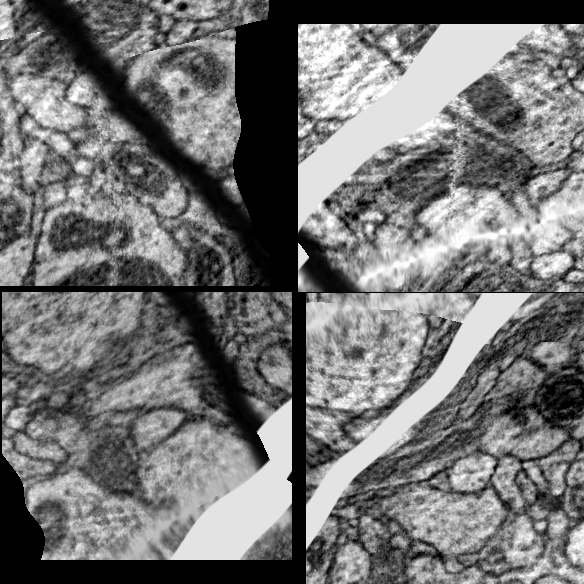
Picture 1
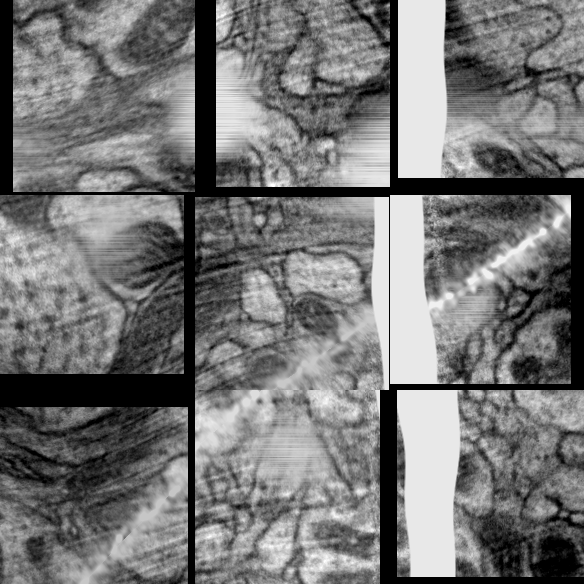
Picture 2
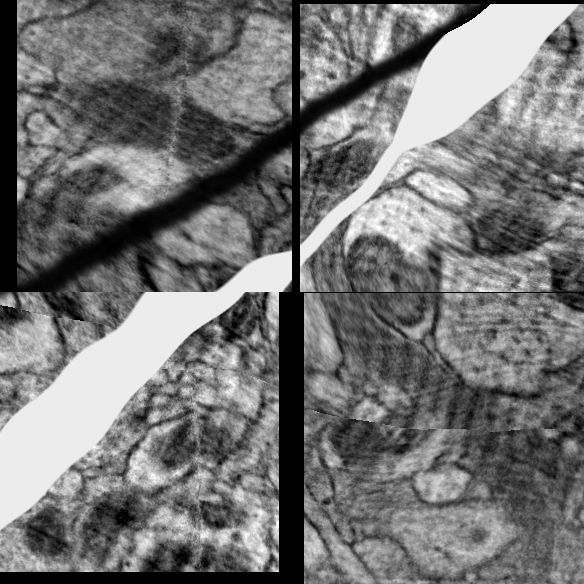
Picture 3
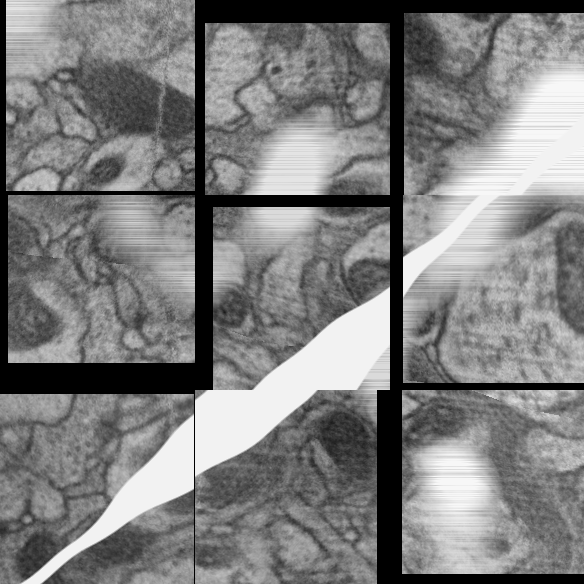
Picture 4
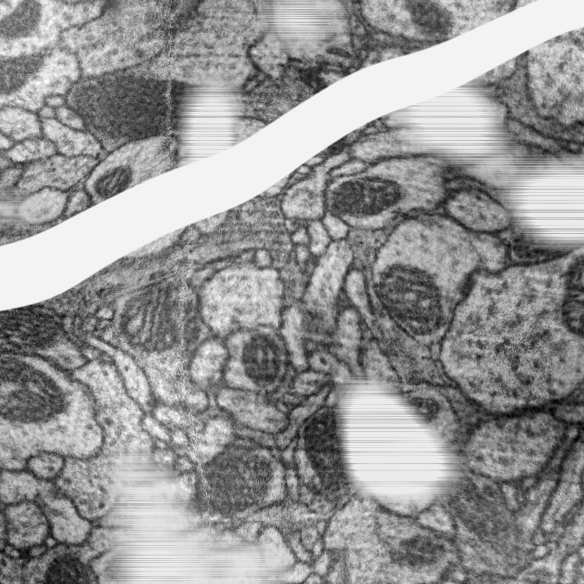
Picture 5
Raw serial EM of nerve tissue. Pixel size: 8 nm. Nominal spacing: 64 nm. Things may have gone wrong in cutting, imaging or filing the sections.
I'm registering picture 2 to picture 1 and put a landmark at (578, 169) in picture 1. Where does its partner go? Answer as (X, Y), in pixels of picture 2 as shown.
(538, 90)

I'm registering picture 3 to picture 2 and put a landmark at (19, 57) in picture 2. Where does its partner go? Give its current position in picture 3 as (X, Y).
(567, 86)

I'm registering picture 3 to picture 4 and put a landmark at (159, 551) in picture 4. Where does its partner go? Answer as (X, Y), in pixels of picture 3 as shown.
(160, 507)

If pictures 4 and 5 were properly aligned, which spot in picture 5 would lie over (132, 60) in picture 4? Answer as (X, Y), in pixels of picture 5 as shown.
(130, 67)

